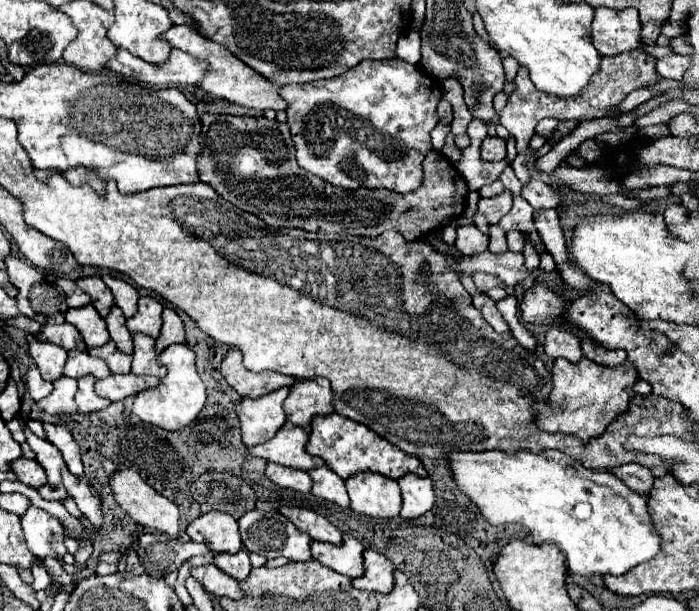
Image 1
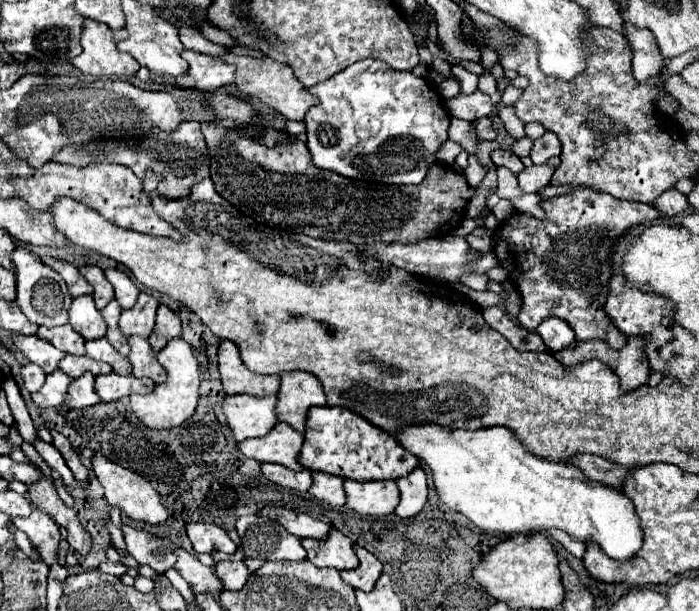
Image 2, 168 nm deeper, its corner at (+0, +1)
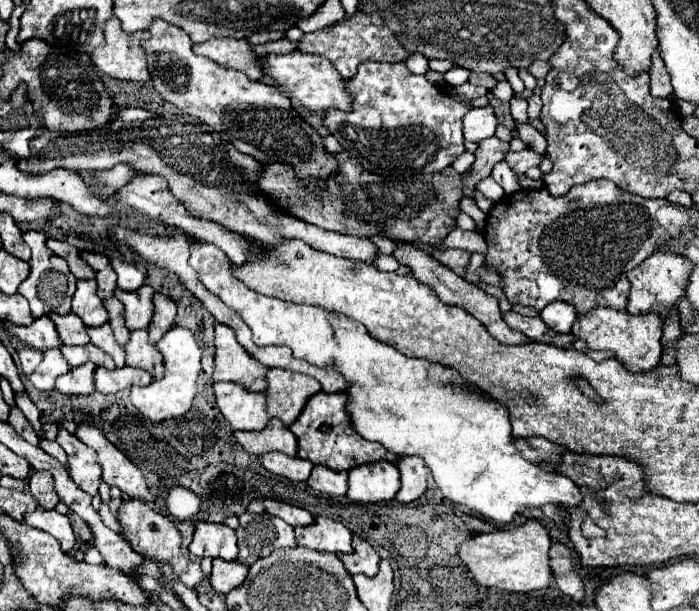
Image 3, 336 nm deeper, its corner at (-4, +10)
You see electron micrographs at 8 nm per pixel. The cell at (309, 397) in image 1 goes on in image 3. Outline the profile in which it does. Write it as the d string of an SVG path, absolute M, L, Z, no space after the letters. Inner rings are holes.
M269 369L267 373L267 413L271 417L281 419L287 427L299 417L299 413L303 411L305 403L309 401L309 397L313 397L315 393L321 391L321 385L317 379L303 375L303 373L295 373L295 371L287 371L287 369Z

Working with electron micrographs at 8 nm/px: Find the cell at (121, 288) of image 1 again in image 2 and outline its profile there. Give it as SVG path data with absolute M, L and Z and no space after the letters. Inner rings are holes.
M105 270L105 276L115 288L115 300L119 302L119 306L131 308L137 302L137 296L139 296L139 290L133 284L133 280L121 270Z

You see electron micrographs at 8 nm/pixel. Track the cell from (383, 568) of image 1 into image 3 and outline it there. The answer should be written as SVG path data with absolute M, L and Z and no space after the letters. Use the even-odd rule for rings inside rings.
M353 535L353 549L355 549L355 553L339 555L339 559L345 565L345 569L351 575L363 573L367 577L375 577L377 569L379 569L379 561L381 561L379 555L375 553L375 549L363 537L359 537L359 535Z

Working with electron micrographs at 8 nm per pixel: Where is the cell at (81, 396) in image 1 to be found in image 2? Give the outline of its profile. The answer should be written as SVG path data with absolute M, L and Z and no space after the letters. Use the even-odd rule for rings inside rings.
M83 374L81 378L73 380L71 382L71 390L67 390L67 398L65 398L65 404L71 406L71 408L87 408L87 406L93 406L99 400L99 396L95 394L95 376L93 374Z

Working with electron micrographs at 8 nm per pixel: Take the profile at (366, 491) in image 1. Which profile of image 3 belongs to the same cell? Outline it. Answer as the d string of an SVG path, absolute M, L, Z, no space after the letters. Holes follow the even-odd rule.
M377 461L349 471L347 497L355 503L391 501L399 491L399 469L395 463Z

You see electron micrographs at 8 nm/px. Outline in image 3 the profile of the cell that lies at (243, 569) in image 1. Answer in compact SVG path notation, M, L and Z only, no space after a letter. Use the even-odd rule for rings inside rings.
M213 559L213 573L209 577L211 587L217 593L227 595L231 589L239 587L241 581L247 577L249 567L241 561L225 561L225 559Z

